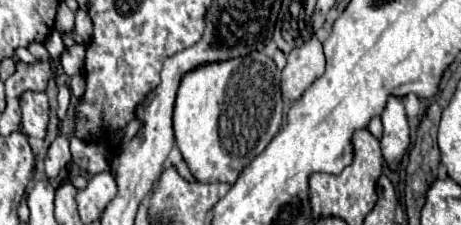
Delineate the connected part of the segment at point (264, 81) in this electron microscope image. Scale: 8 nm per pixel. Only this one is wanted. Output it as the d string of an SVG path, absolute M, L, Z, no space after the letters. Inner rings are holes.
M250 53L248 57L236 57L228 61L214 61L208 65L198 65L196 69L184 73L180 79L176 105L174 105L174 135L176 145L188 163L192 175L200 183L234 183L240 169L258 157L268 141L278 133L282 125L282 97L280 97L280 73L270 57L264 53Z

